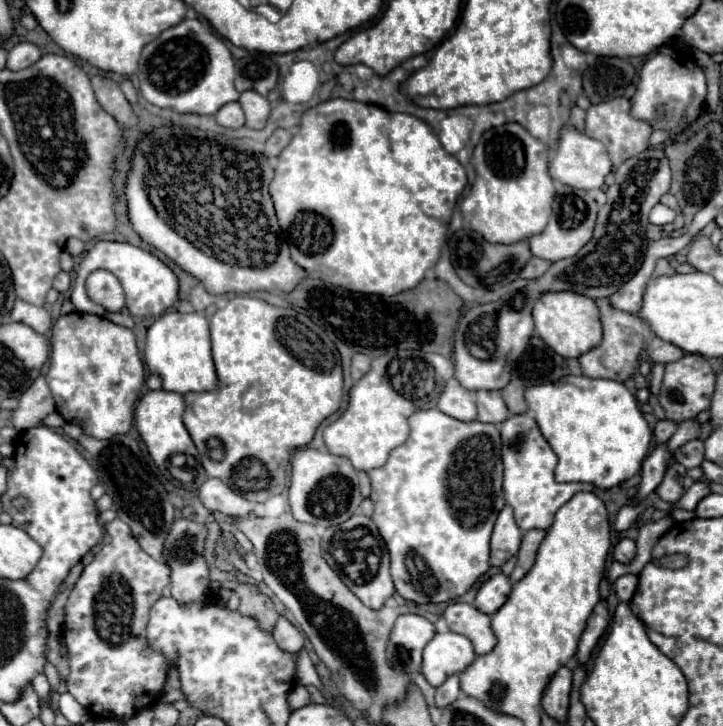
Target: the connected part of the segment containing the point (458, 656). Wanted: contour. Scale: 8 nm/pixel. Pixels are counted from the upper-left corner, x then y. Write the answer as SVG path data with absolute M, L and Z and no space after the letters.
M438 632L424 648L422 674L432 686L440 686L448 674L462 672L474 662L472 642L456 632Z

